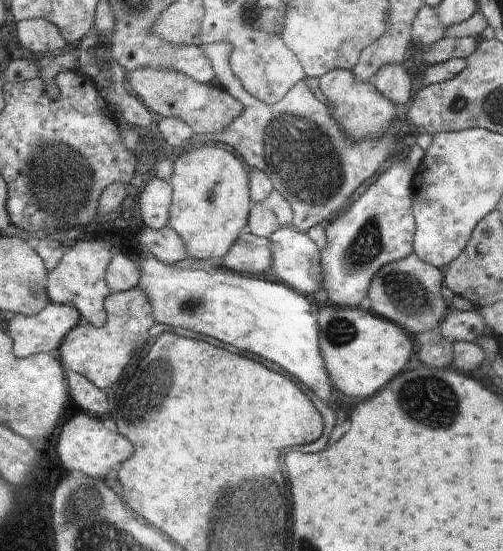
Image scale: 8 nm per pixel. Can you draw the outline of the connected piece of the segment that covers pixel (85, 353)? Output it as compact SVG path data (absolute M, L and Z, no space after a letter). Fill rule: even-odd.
M139 286L127 292L116 292L104 300L108 308L108 323L102 327L82 322L68 332L65 344L61 345L61 360L65 370L72 370L91 381L97 388L113 386L123 374L125 366L131 362L131 354L147 342L147 330L153 322L153 304L147 292Z

